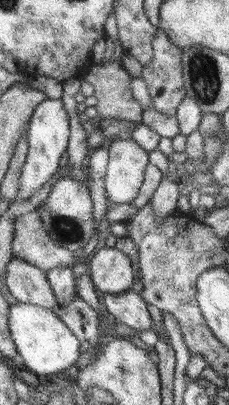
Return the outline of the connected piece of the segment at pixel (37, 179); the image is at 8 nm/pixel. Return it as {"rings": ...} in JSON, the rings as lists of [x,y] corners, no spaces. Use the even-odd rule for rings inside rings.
{"rings":[[[46,97],[34,109],[27,126],[28,153],[20,175],[19,196],[30,198],[58,172],[60,158],[67,149],[70,136],[69,118],[60,99]]]}

